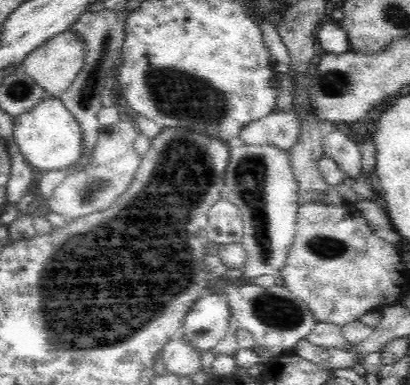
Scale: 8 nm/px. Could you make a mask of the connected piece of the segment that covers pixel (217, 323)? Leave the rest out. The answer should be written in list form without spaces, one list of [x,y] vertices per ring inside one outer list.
[[[208,292],[193,303],[183,319],[182,335],[191,346],[200,351],[213,350],[229,331],[232,316],[227,297]]]

